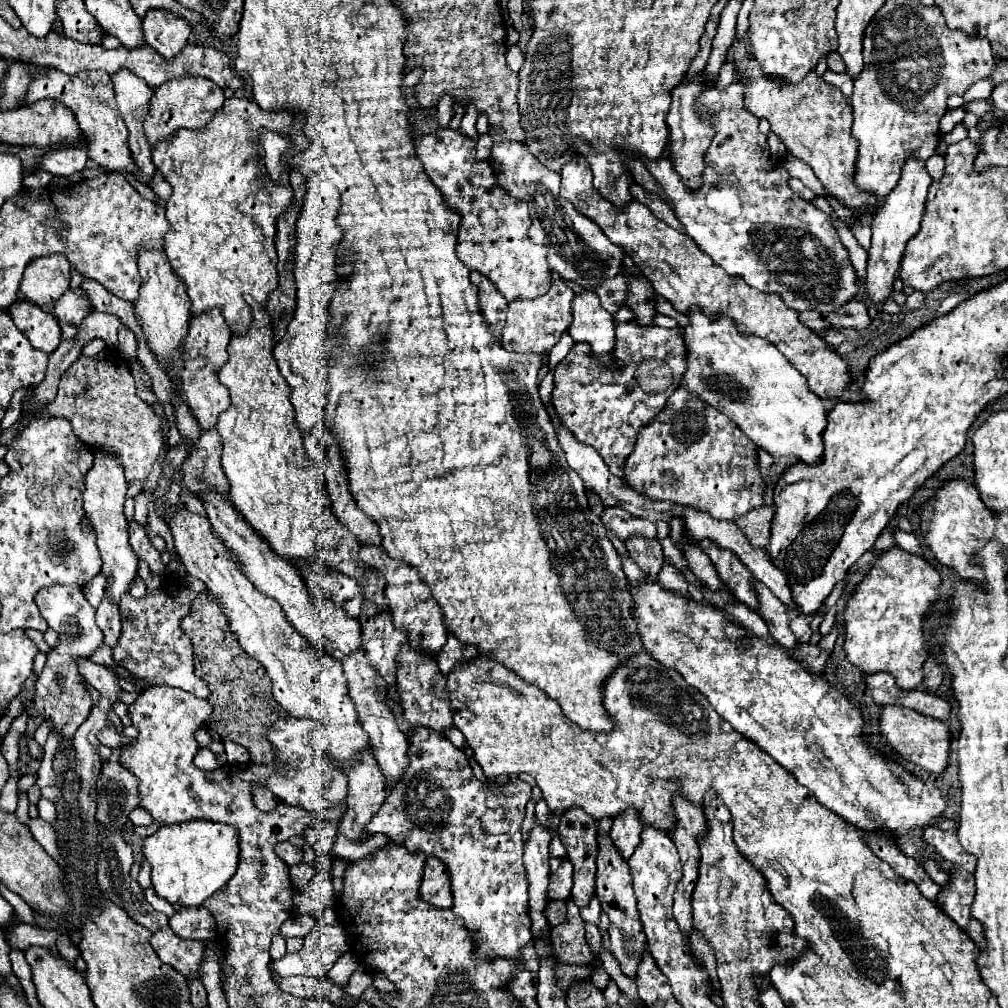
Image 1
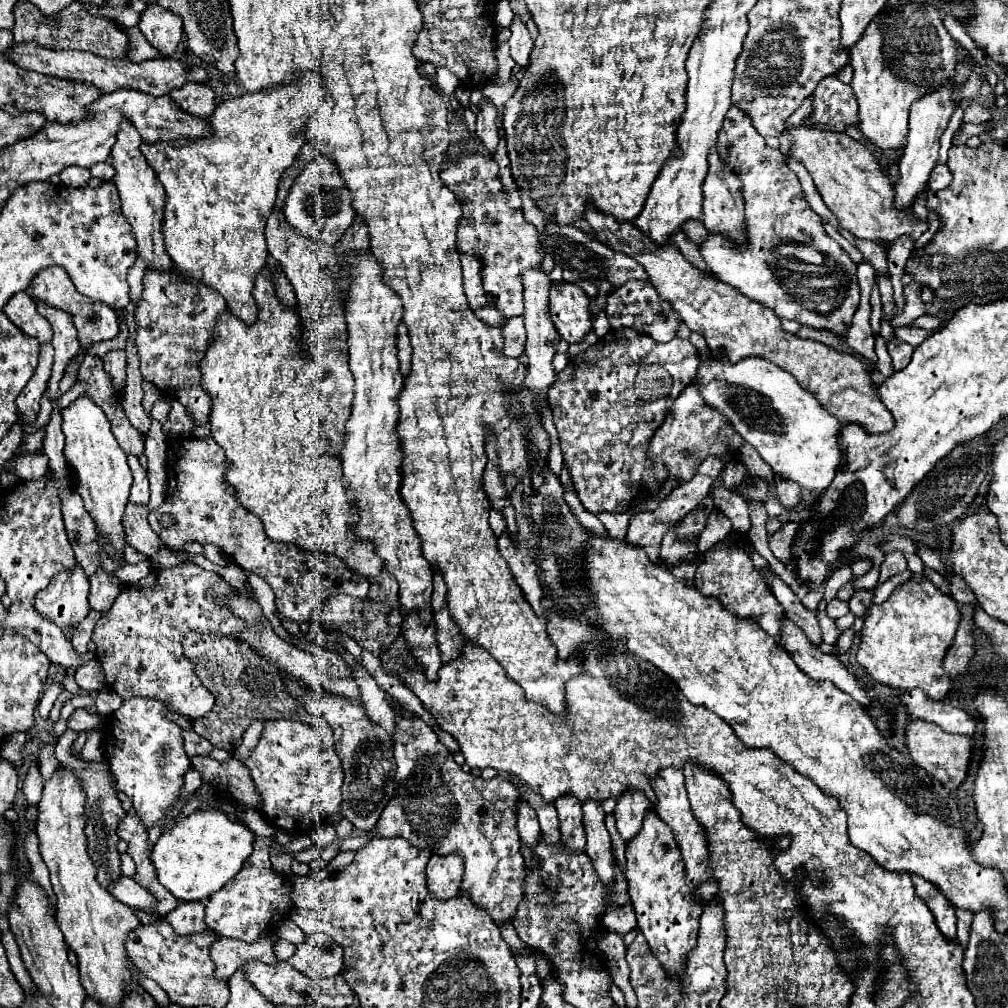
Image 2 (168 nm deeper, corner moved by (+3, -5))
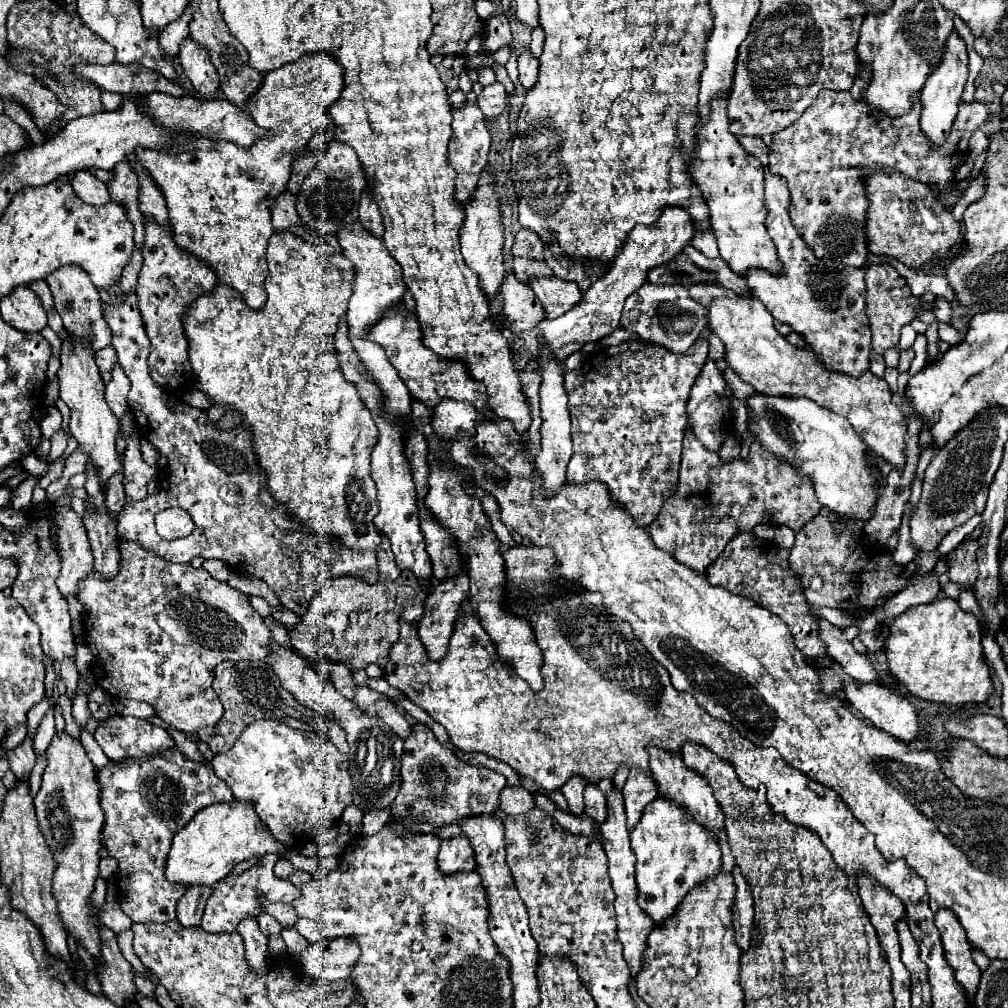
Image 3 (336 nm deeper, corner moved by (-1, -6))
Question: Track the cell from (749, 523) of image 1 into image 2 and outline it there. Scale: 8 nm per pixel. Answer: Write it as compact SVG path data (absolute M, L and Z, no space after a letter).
M789 521L775 535L769 537L769 547L771 547L773 555L781 563L785 563L785 565L793 565L793 551L791 551L791 547L795 543L795 537L799 535L799 527L801 527L799 523Z

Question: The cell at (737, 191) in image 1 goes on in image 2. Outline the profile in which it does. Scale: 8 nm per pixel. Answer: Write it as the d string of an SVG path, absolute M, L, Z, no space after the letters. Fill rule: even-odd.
M731 107L725 115L717 149L723 161L733 165L735 173L743 181L749 241L743 249L725 241L721 235L709 233L705 243L699 247L705 263L721 281L733 285L745 297L773 309L779 319L793 319L801 325L845 337L859 307L857 265L839 247L839 243L825 233L821 217L811 211L805 201L801 183L785 163L783 153L767 147L765 139L755 133L749 117L745 117L745 113L737 107ZM789 243L815 247L829 265L791 263L793 259L779 253L779 249Z

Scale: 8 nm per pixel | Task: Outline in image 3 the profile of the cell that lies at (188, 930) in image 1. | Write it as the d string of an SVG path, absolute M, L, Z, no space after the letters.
M191 886L183 894L183 898L177 904L177 922L187 928L195 928L201 924L205 902L211 896L209 886Z

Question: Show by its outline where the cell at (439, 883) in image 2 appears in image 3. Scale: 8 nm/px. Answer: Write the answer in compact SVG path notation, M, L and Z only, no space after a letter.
M457 836L457 838L449 838L449 840L441 840L437 864L443 874L473 872L475 856L473 856L473 848L469 846L469 838Z

